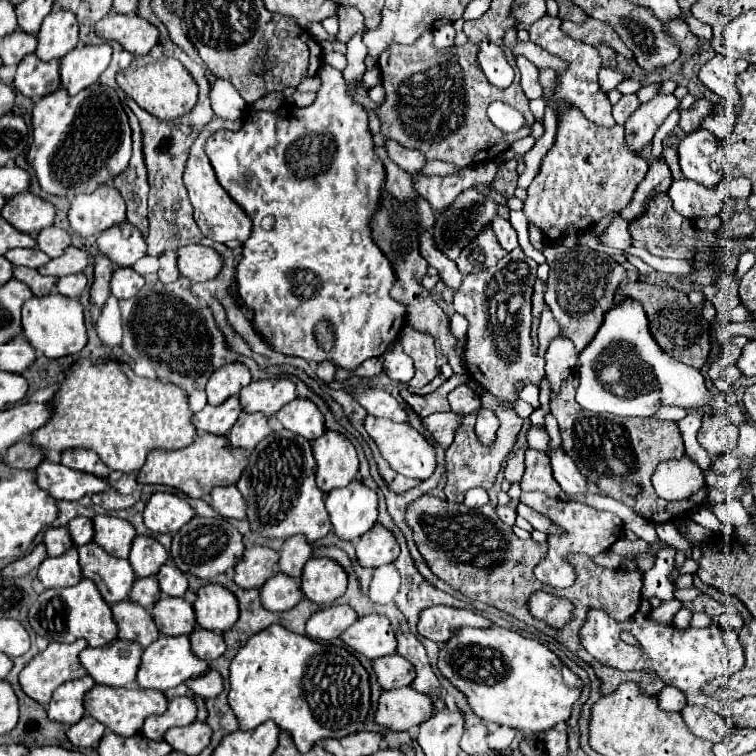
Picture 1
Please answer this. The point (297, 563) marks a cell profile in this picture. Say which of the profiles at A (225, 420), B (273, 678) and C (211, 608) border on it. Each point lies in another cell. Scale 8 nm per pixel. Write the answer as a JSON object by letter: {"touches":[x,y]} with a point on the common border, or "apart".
{"A":"apart","B":"apart","C":"apart"}

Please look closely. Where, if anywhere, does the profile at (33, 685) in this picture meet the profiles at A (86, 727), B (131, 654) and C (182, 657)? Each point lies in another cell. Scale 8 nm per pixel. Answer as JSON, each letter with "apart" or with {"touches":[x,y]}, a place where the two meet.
{"A":"apart","B":{"touches":[80,662]},"C":"apart"}

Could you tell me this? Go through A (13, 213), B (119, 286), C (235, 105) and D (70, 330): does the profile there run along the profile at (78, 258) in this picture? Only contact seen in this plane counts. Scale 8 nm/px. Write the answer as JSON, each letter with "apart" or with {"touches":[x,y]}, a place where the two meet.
{"A":"apart","B":"apart","C":"apart","D":"apart"}

